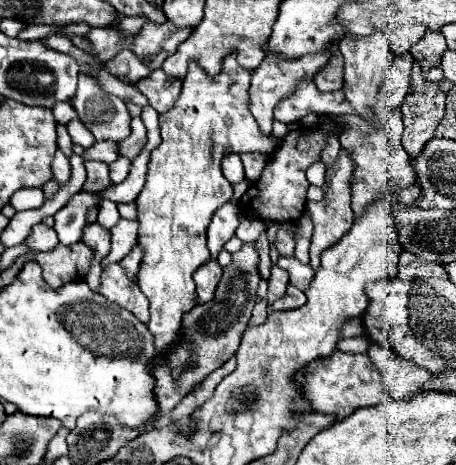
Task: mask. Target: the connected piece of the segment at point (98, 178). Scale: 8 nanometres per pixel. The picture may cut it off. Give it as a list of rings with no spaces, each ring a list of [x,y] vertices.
[[[87,161],[84,166],[86,169],[84,190],[100,190],[100,188],[108,188],[108,184],[112,184],[108,164],[100,161]]]

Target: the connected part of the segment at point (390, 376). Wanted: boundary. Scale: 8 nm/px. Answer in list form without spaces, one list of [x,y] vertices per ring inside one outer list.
[[[372,344],[368,354],[380,368],[386,388],[394,400],[408,400],[412,394],[418,394],[424,382],[430,378],[426,370],[400,360],[400,356],[396,356],[392,350],[380,348],[378,344]]]

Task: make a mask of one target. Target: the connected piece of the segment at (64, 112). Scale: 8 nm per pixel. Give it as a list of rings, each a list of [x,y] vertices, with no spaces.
[[[56,104],[56,106],[52,108],[52,114],[56,116],[56,122],[60,122],[60,124],[68,124],[70,120],[78,118],[76,110],[74,110],[70,104]]]

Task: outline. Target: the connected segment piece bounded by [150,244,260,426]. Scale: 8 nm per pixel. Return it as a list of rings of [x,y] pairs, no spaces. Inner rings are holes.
[[[244,244],[240,252],[232,254],[232,262],[224,268],[224,276],[216,288],[214,298],[186,312],[178,340],[168,348],[168,354],[158,352],[152,360],[150,372],[154,378],[154,398],[158,404],[158,410],[150,420],[152,424],[168,424],[174,406],[190,392],[190,388],[200,384],[210,372],[220,368],[238,350],[240,338],[248,326],[248,316],[256,302],[256,288],[260,282],[256,266],[258,254],[254,250],[254,244]],[[176,368],[180,370],[178,378],[172,374]]]

